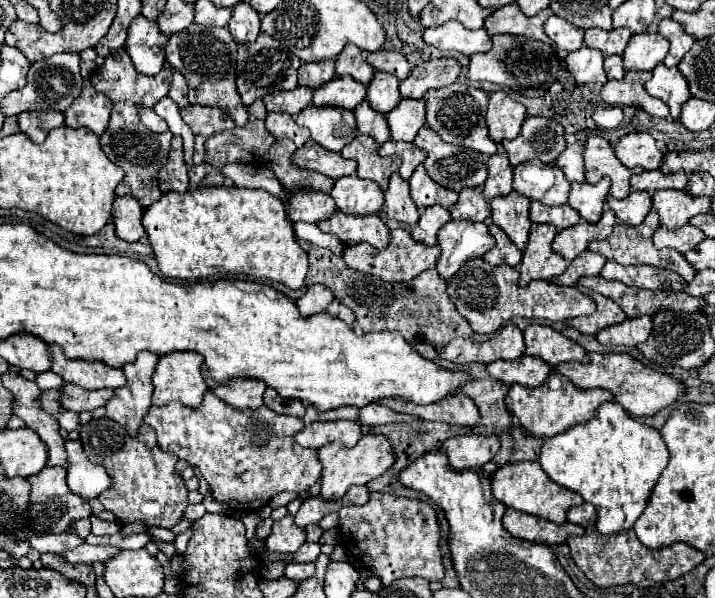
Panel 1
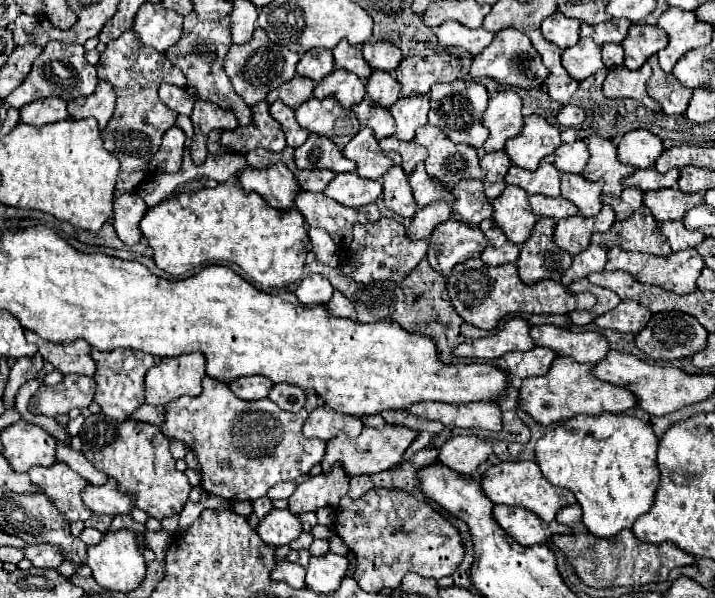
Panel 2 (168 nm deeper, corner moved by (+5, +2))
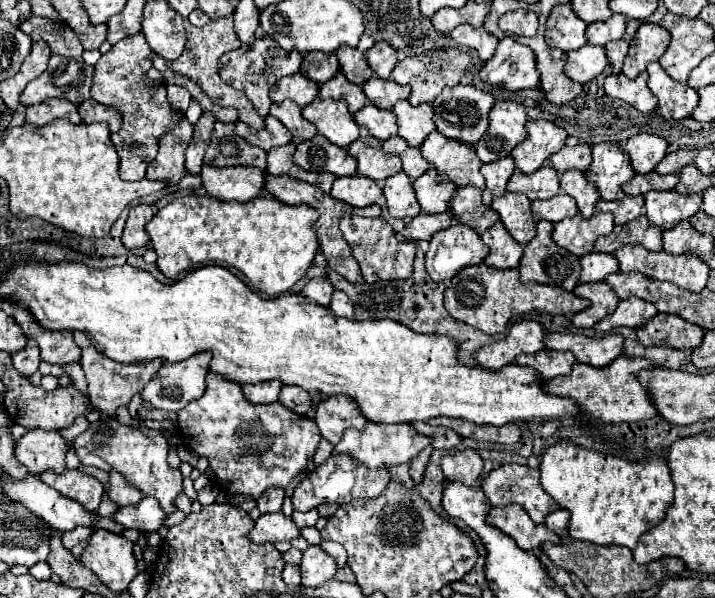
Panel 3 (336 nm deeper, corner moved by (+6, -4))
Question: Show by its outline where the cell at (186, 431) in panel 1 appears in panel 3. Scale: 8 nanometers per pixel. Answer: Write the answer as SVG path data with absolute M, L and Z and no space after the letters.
M211 371L207 373L205 395L197 401L191 401L185 409L177 413L177 425L179 425L179 433L181 433L185 447L195 451L197 455L207 457L211 469L217 473L217 477L229 491L247 495L253 499L263 495L265 489L271 485L285 487L301 469L307 467L307 457L315 453L317 443L321 439L319 429L311 419L289 411L281 403L253 405L245 399L239 383L227 381L221 375L215 375Z

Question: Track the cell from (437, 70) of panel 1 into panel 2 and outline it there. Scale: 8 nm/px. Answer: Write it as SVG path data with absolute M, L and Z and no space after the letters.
M452 55L406 57L394 71L402 85L402 95L424 95L434 83L452 83L460 75L460 61Z

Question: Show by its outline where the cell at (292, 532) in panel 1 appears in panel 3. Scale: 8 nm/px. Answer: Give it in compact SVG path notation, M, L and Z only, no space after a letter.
M263 513L255 527L249 531L249 539L255 543L275 543L275 541L291 541L299 537L299 529L291 517L283 513Z

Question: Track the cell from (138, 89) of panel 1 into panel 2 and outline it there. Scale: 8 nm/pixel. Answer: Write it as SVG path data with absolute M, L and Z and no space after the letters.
M130 31L122 33L122 37L106 45L96 69L98 69L98 79L110 81L118 95L114 117L102 131L104 149L108 149L108 153L112 153L120 161L116 195L134 193L136 187L148 175L150 159L158 151L164 131L170 129L178 117L178 113L168 109L158 99L158 87L162 83L184 85L186 77L176 65L172 65L166 59L164 53L154 53L154 49L138 49L138 45L134 45L134 35Z

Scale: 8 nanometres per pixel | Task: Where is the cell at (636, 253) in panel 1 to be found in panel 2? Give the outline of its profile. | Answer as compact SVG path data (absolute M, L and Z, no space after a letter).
M646 205L628 219L616 221L606 233L594 233L592 243L606 249L620 247L622 251L640 251L662 257L672 255L670 245L666 245L666 239L658 233L658 223Z

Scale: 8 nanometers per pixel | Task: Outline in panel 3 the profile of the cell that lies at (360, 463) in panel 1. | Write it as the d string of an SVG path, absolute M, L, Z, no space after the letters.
M367 423L363 431L359 429L347 429L343 439L335 445L335 453L349 453L355 455L359 463L365 463L367 467L379 467L379 465L397 465L407 463L413 457L419 455L427 445L431 445L431 439L427 435L421 435L415 431L411 423L399 423L399 425L381 425L381 423Z

